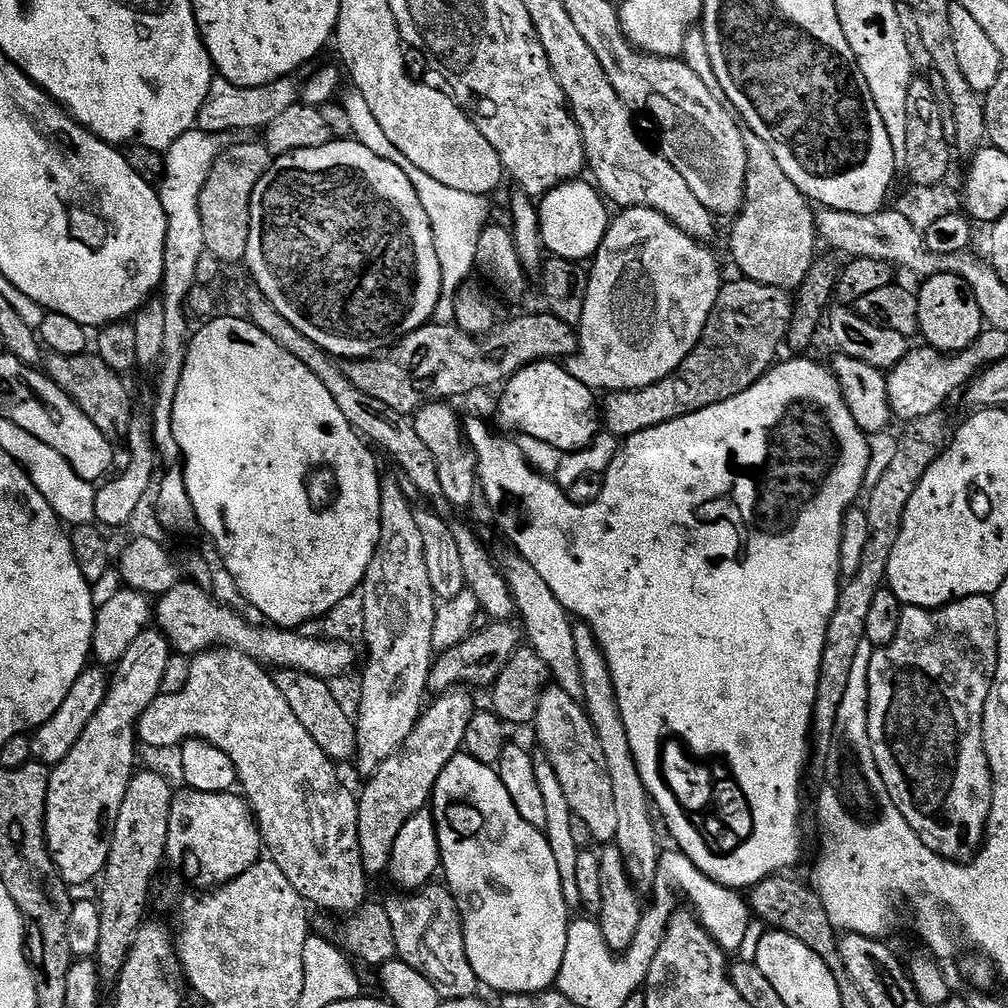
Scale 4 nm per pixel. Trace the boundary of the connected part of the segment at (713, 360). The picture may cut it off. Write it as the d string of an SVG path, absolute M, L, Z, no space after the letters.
M735 279L721 285L714 309L703 327L702 338L678 370L638 391L605 395L602 422L612 436L624 440L644 429L688 416L706 406L721 404L744 393L768 372L777 359L780 344L782 346L787 339L793 297L787 289Z

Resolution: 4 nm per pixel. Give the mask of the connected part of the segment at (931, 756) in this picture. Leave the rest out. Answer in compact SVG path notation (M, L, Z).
M971 596L955 600L943 608L902 607L902 622L898 622L898 634L894 642L873 651L868 671L868 737L872 748L872 760L880 772L880 783L886 789L887 799L904 816L904 820L916 831L934 854L943 856L948 862L968 862L980 850L988 827L988 815L992 805L992 771L988 765L988 755L984 749L984 711L998 666L998 618L996 601L992 596Z

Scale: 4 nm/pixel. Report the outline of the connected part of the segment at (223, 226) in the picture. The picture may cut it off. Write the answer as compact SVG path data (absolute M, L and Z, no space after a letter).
M263 142L235 144L233 143L224 149L224 155L210 170L210 178L202 190L202 198L200 199L204 251L214 254L214 258L218 258L221 265L224 266L236 263L239 265L244 259L246 246L250 242L250 202L254 194L254 186L258 186L262 174L266 174L266 170L272 165L274 159Z

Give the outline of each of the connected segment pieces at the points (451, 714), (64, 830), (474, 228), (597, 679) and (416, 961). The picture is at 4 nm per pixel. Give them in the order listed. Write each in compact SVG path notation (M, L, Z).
M453 690L437 695L433 699L436 701L433 704L431 701L421 712L414 730L410 730L410 738L406 738L400 749L378 766L375 774L367 777L367 785L357 799L358 840L363 870L370 878L376 878L379 872L380 875L387 873L390 854L402 826L406 826L414 814L429 807L438 774L446 770L446 762L450 762L450 758L461 755L466 726L474 713L471 694L468 690Z
M149 626L142 634L138 634L138 638L134 638L133 644L127 648L126 654L122 654L122 658L111 669L108 693L102 706L98 706L98 714L90 718L86 730L82 730L82 738L74 742L74 750L70 750L70 754L66 754L66 758L62 758L62 762L51 769L46 794L44 833L48 843L48 854L59 870L60 877L69 886L90 883L95 876L97 879L103 873L108 864L112 831L118 822L118 810L122 810L122 798L126 798L126 786L130 786L138 768L136 723L162 694L162 678L166 674L166 662L170 662L173 654L168 639L155 627Z
M350 88L347 91L338 96L338 103L350 117L352 136L359 144L366 146L366 150L374 150L378 158L386 158L394 162L394 166L406 170L410 182L414 182L414 190L418 190L418 198L422 201L422 207L426 209L426 214L430 218L430 226L434 234L434 250L438 250L438 266L442 266L442 290L445 293L440 297L432 320L437 324L455 324L456 298L452 294L459 292L463 284L469 283L471 276L468 275L476 268L478 234L482 234L482 230L490 222L489 197L466 194L463 190L442 186L442 182L430 178L430 174L422 174L422 170L418 170L418 166L414 166L414 162L410 162L410 158L406 158L406 154L402 154L402 150L398 150L398 146L394 146L390 138L386 138L386 133L382 130L382 126L378 126L378 118L374 118L369 104L366 103L366 98L362 98L362 94L356 89Z
M583 622L572 625L574 651L578 656L578 666L582 672L582 694L584 711L587 712L594 730L598 734L598 746L602 746L602 758L606 758L606 770L610 774L610 786L614 786L614 811L618 813L618 830L614 845L621 852L629 876L637 893L651 893L656 887L656 875L660 865L662 845L656 841L656 828L652 825L654 812L650 807L650 797L638 774L634 754L630 750L630 740L618 710L618 698L614 694L614 680L610 678L610 666L594 638L590 626Z
M433 882L418 892L396 894L392 901L384 904L384 909L390 918L390 926L394 926L397 957L414 966L418 974L430 978L441 1001L477 995L474 966L470 966L470 958L466 958L464 923L460 921L460 911L451 892L443 883Z

